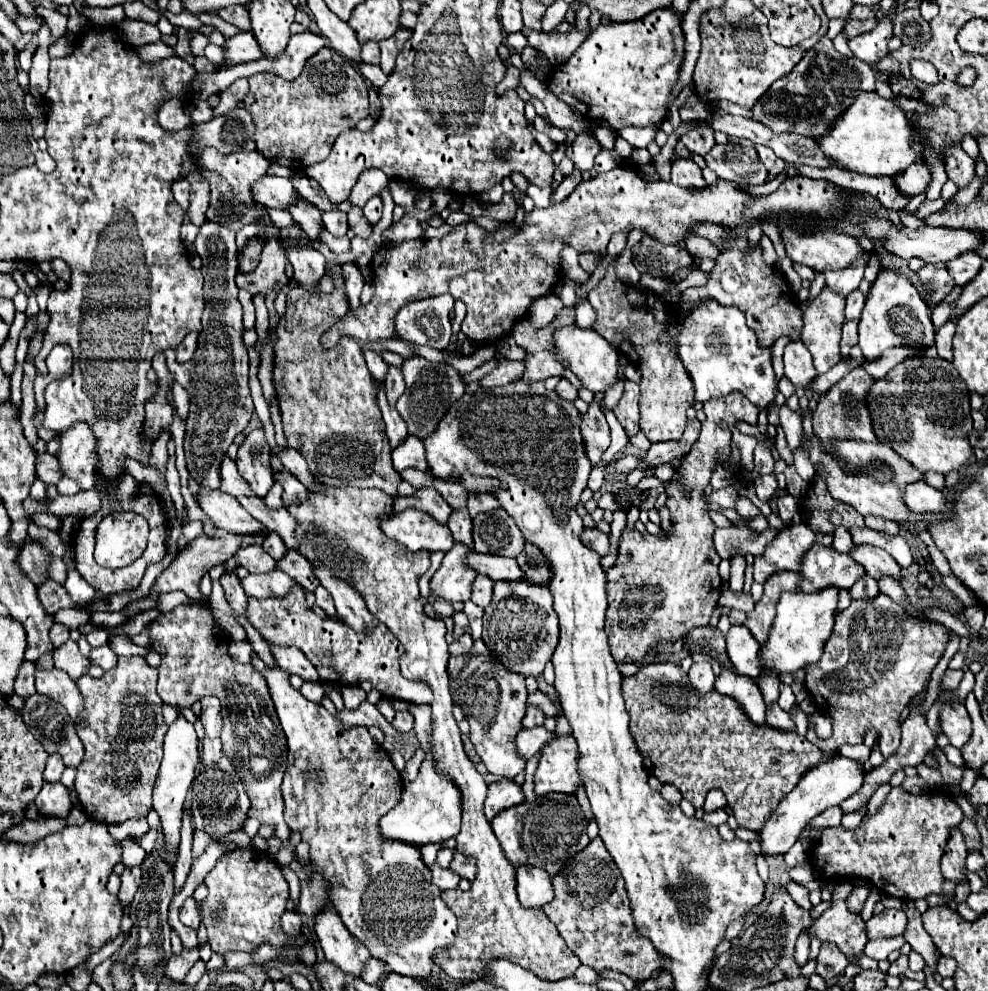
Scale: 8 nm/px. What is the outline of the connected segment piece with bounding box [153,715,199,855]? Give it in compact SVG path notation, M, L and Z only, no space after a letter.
M179 715L179 719L169 727L165 735L165 757L155 781L153 789L153 809L157 811L161 819L161 833L165 849L175 855L179 849L179 831L181 831L181 817L183 817L183 805L187 791L195 779L195 765L199 763L199 739L195 735L193 725Z

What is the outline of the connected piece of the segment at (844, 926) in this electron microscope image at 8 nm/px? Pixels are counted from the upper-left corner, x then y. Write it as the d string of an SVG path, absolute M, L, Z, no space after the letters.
M848 881L837 883L833 887L831 907L827 907L823 915L805 929L805 933L809 937L817 937L823 943L835 943L851 963L857 963L857 955L863 951L867 935L865 921L859 915L849 913L845 905L845 899L851 894L853 886Z

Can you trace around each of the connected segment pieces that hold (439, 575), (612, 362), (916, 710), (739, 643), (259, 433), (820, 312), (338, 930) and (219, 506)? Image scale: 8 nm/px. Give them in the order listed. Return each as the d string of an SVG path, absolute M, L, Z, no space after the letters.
M455 543L451 551L445 553L443 565L435 571L431 579L431 597L429 603L435 603L437 599L445 599L449 603L453 601L469 601L471 597L471 583L477 577L477 573L469 567L465 567L463 559L469 555L471 549L465 545Z
M569 325L569 327L561 327L553 331L553 347L555 347L555 355L557 359L571 369L577 379L581 381L583 387L587 387L589 391L597 393L597 391L607 391L613 383L619 381L617 377L617 351L613 347L609 347L609 343L595 333L593 329L581 329L577 325Z
M915 699L915 701L913 701L911 711L909 711L909 717L907 717L905 723L901 725L901 745L899 745L897 753L891 755L889 759L885 759L885 763L883 763L881 767L875 767L871 773L867 773L867 775L865 775L865 785L861 785L861 789L859 789L857 793L853 793L853 797L847 797L847 799L841 803L841 809L843 809L845 813L851 813L851 811L859 809L861 805L865 805L865 803L871 799L871 795L877 791L879 785L889 783L889 779L891 779L891 775L893 775L895 771L899 771L899 769L903 769L903 767L907 767L907 765L913 765L913 767L919 765L919 763L925 759L925 755L937 745L935 737L933 737L933 733L931 733L931 729L929 729L929 725L927 725L927 717L925 717L925 713L921 711L921 705L923 705L923 699Z
M731 625L731 629L725 633L725 641L727 655L735 669L747 677L757 679L761 675L761 661L757 661L761 645L749 633L749 629L745 629L745 625Z
M263 429L251 431L237 453L239 473L259 497L265 497L275 483L269 457L271 457L271 447L265 439Z
M823 287L823 291L809 301L809 307L805 309L805 325L803 325L803 335L801 341L809 349L817 373L827 373L835 363L841 361L841 351L839 351L839 341L841 341L841 327L845 321L845 297L839 293L833 293L833 289Z
M325 907L321 913L317 913L313 923L315 923L313 929L319 939L319 945L323 947L325 959L335 963L345 973L359 975L363 963L371 955L365 949L365 945L345 929L337 911L333 907Z
M201 489L199 505L219 529L237 535L267 533L267 529L257 519L253 519L249 511L245 511L245 507L241 507L241 503L235 497L229 497L229 493Z

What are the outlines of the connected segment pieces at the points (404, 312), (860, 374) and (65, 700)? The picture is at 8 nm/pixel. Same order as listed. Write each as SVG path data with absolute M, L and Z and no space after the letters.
M439 295L409 303L395 317L401 339L433 349L447 349L451 343L449 311L453 309L451 295Z
M855 367L819 399L819 405L813 413L813 431L821 443L843 441L843 439L861 439L861 441L877 443L877 437L871 427L869 409L865 403L865 395L867 395L871 383L873 383L873 377L865 369Z
M61 669L51 671L35 671L35 687L37 693L51 697L53 701L61 703L73 719L79 717L83 709L83 697L75 685L75 681Z

